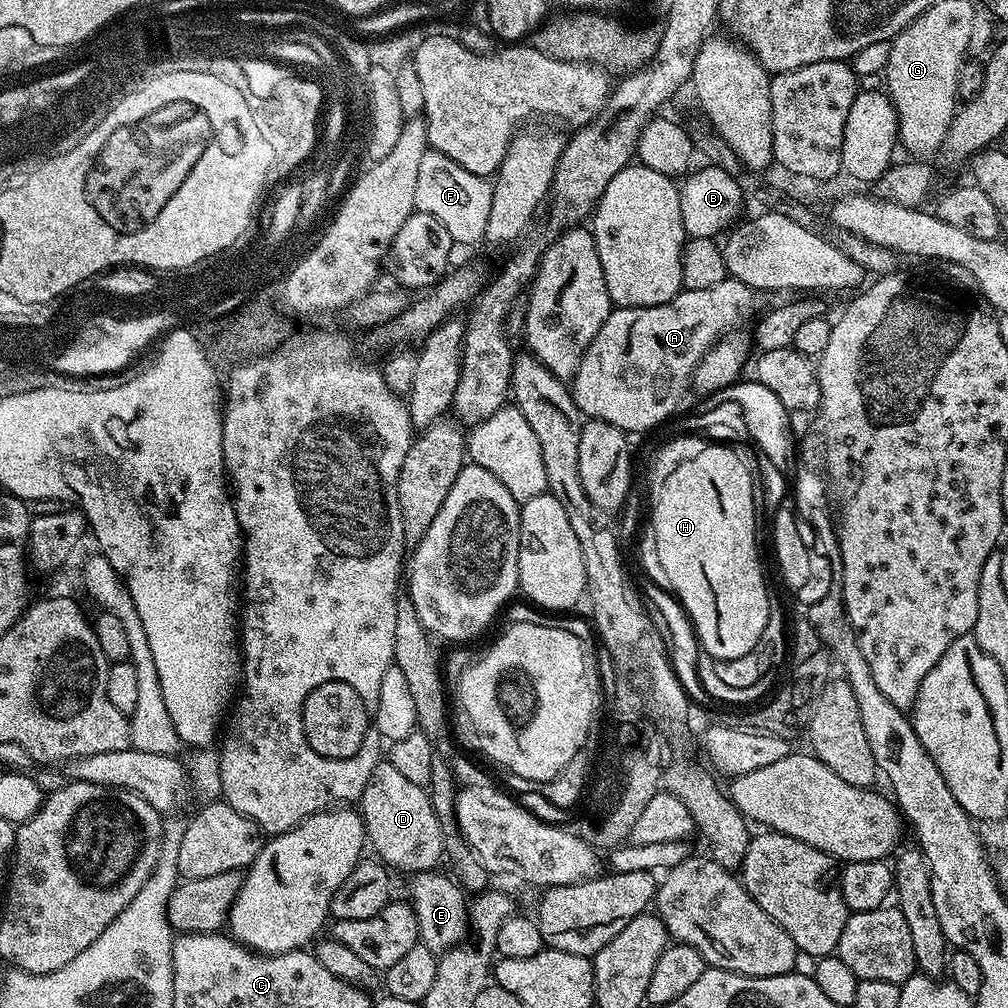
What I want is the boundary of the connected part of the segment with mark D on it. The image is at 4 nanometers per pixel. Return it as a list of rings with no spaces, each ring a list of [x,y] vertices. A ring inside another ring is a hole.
[[[382,762],[374,766],[374,774],[358,801],[360,817],[364,819],[364,834],[377,857],[389,869],[415,874],[430,872],[445,855],[442,826],[427,791],[399,773],[393,764]]]

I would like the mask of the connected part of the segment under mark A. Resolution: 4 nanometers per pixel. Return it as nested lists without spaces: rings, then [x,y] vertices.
[[[729,278],[718,282],[718,286],[710,286],[710,290],[684,288],[673,300],[658,306],[613,307],[570,381],[574,402],[585,417],[610,422],[626,434],[644,432],[660,425],[679,406],[706,350],[710,350],[725,332],[735,329],[739,320],[755,317],[765,307],[764,296],[763,291],[746,286],[746,282]]]

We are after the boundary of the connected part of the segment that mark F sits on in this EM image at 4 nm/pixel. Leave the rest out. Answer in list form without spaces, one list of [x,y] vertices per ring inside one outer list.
[[[429,150],[422,154],[422,163],[418,165],[418,186],[414,186],[415,211],[438,218],[438,222],[446,226],[453,245],[476,244],[484,240],[491,201],[492,186],[485,177],[470,174],[470,170],[458,166],[458,162],[446,158],[441,152]]]

